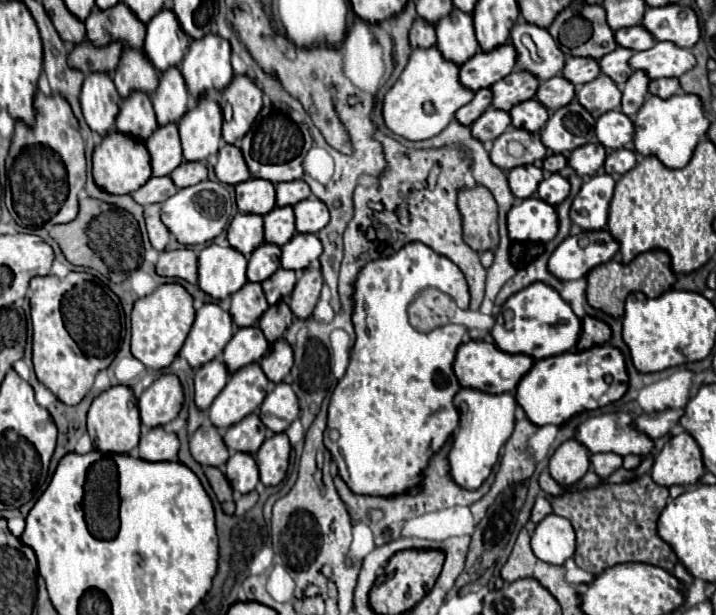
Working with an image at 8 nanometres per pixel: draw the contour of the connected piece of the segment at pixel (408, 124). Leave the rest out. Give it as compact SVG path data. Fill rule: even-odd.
M437 45L427 47L427 49L413 49L411 59L397 79L397 83L389 89L385 95L383 103L383 119L385 125L395 133L411 141L421 141L437 135L447 127L447 123L455 117L455 111L463 105L467 105L473 99L473 91L467 89L459 81L459 65L445 59ZM433 101L437 113L435 115L425 115L423 113L423 103Z

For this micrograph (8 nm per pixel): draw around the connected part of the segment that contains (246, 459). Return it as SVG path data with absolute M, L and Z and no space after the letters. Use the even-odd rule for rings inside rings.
M241 451L233 453L225 463L225 475L235 491L239 493L253 491L259 481L259 469L257 469L255 457Z

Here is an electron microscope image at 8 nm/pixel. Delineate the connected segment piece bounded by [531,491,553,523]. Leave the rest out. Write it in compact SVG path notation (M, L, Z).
M541 491L541 493L537 495L537 499L535 499L533 509L531 509L531 521L533 521L533 523L539 523L539 521L541 521L545 515L549 515L549 513L553 513L553 509L551 509L545 493Z

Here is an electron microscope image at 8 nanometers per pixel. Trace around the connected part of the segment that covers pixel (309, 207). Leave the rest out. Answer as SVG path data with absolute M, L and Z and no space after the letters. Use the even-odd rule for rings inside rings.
M315 197L299 201L297 205L293 205L293 209L295 209L295 227L299 233L317 233L329 223L327 205Z

